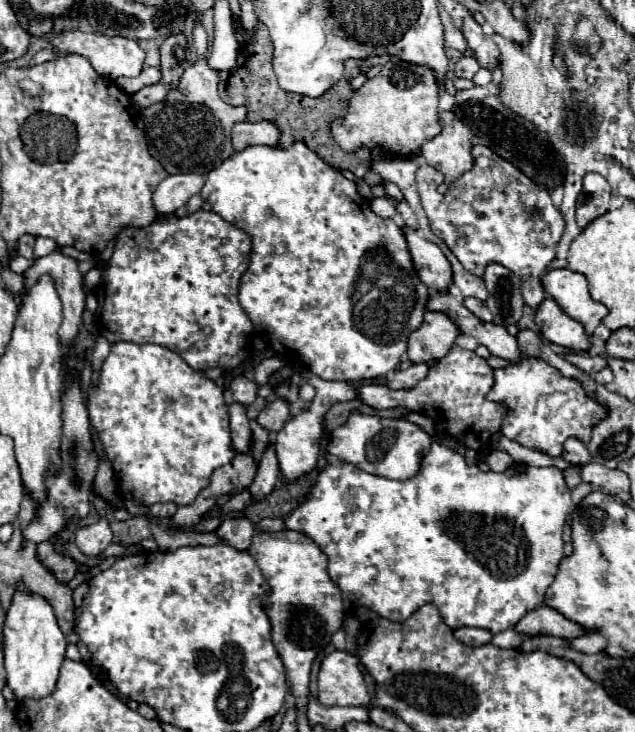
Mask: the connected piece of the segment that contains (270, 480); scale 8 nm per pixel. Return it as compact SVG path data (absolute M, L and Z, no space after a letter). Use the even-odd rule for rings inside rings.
M270 444L268 450L264 452L260 464L258 464L256 478L254 478L252 486L248 488L254 502L264 500L274 490L278 474L280 474L280 468L278 468L278 460L276 460L276 454L274 454L274 444Z

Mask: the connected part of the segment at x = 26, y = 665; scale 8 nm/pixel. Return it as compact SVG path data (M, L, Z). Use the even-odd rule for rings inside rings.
M18 584L4 620L6 682L18 700L40 700L54 692L58 670L66 654L66 638L58 628L52 606L36 594L26 594Z

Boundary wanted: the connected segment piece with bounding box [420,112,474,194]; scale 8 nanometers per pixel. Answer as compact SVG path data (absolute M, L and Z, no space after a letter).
M440 112L438 118L442 124L442 132L424 144L420 154L432 168L444 174L444 194L446 194L452 182L472 168L470 138L474 134L452 112Z

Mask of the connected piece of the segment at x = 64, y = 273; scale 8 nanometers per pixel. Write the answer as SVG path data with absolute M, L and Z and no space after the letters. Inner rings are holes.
M52 252L52 254L48 254L48 256L44 256L44 258L36 258L36 262L22 274L22 276L24 276L24 290L28 290L28 286L30 286L32 282L38 282L38 278L44 276L44 274L48 274L48 276L52 278L52 282L54 282L54 286L56 286L56 292L58 292L58 296L60 296L60 300L62 300L64 320L62 320L62 326L60 326L60 342L66 344L66 346L70 346L70 344L74 344L74 340L76 340L76 336L78 336L78 328L80 328L80 324L82 324L82 312L84 312L84 308L86 308L86 292L84 292L84 288L82 288L84 278L82 278L82 274L80 274L78 264L76 264L74 258L64 256L62 252Z

